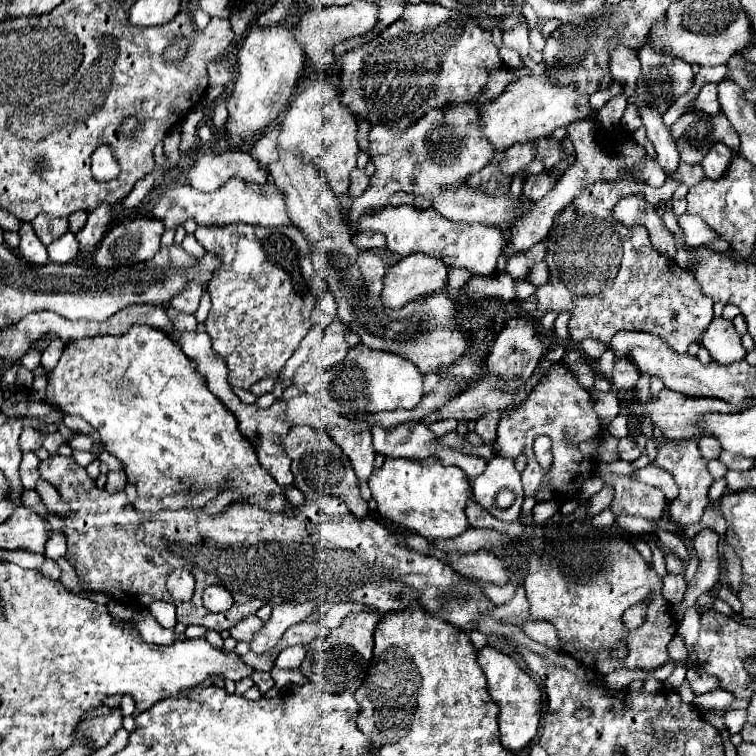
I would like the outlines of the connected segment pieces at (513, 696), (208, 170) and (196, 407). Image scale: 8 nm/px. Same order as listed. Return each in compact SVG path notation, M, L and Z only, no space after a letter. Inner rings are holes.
M484 647L478 651L478 663L490 683L490 697L498 703L500 715L498 715L498 725L500 725L500 743L508 751L522 751L528 747L528 743L536 737L538 725L540 725L540 713L542 713L542 697L538 691L536 681L522 671L512 657L506 653L500 653L492 647Z
M238 149L198 151L194 163L188 167L190 185L198 191L214 191L234 175L256 183L266 183L268 179L268 173L260 169L258 161Z
M132 325L126 333L122 335L98 335L98 337L88 337L88 339L78 339L72 341L64 347L64 353L58 361L58 365L48 373L48 387L46 387L46 399L48 403L62 411L64 415L80 415L84 421L88 421L100 435L102 445L106 447L106 451L110 451L114 457L118 457L124 465L124 471L128 475L128 479L138 487L138 495L140 497L154 497L154 499L162 499L166 495L172 495L174 491L180 489L180 481L184 481L186 485L194 485L194 489L202 489L202 487L218 487L222 483L230 483L230 487L236 487L242 491L242 499L238 501L248 501L248 503L258 503L260 507L268 509L268 511L288 511L288 501L282 493L282 487L278 487L278 483L272 479L272 475L258 463L256 457L256 449L252 447L252 443L240 433L238 429L238 421L236 417L226 411L226 407L222 407L222 401L212 395L210 391L206 391L206 383L202 383L202 377L194 371L194 363L190 363L190 359L186 359L186 355L182 355L180 347L162 331L152 329L148 325Z

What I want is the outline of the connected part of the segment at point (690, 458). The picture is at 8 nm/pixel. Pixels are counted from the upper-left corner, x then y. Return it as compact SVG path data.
M684 439L684 441L666 441L658 448L657 456L654 464L668 471L674 479L676 485L680 489L680 495L672 501L672 509L670 509L670 521L676 525L692 525L698 523L704 507L708 505L706 501L706 491L710 487L710 483L714 481L706 469L706 459L700 457L698 451L698 443L694 439Z

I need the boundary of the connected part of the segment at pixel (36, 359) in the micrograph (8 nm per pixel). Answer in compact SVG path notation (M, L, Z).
M30 347L26 351L26 355L20 359L21 364L26 367L26 369L36 369L40 365L41 352L36 349L36 347Z

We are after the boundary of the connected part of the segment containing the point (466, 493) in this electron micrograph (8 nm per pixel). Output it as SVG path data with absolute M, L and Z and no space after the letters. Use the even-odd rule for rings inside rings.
M386 455L380 469L370 475L368 487L384 519L412 529L428 541L434 541L432 537L450 539L468 529L464 507L470 497L470 485L458 467L442 465L438 459L402 459Z

